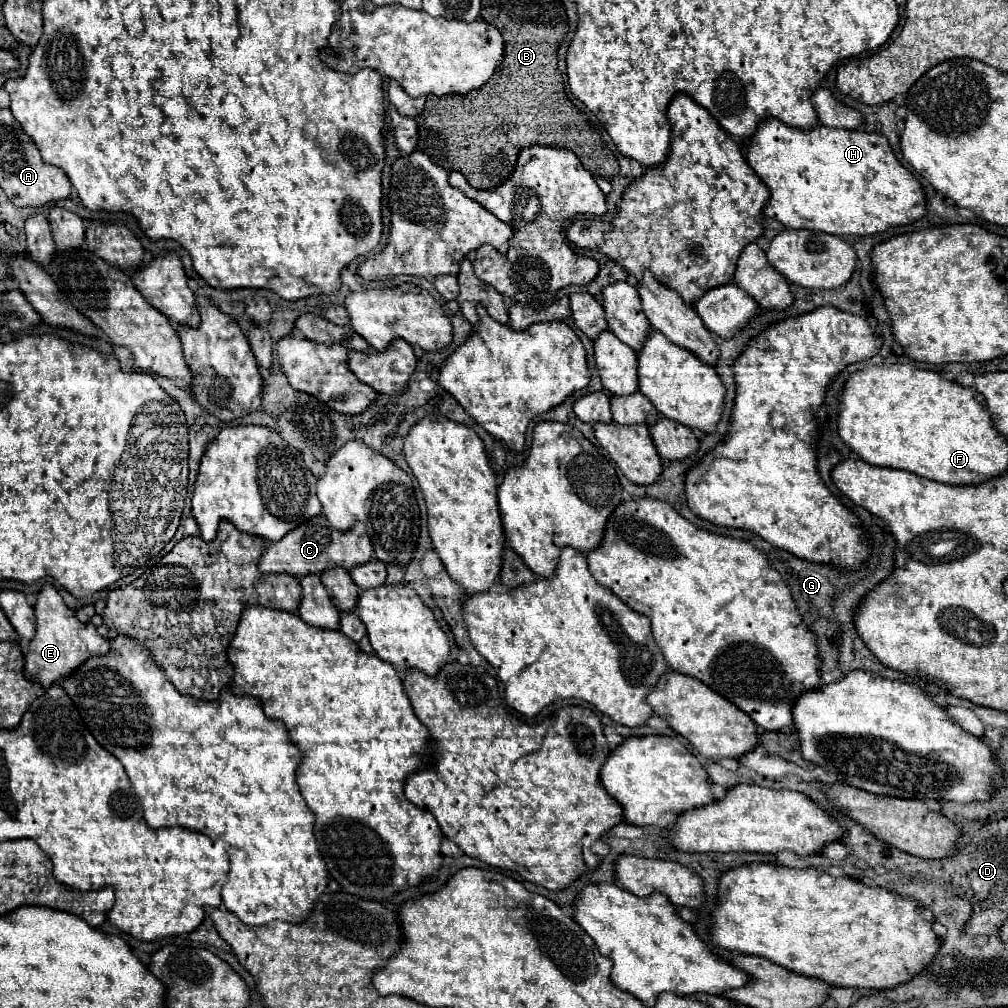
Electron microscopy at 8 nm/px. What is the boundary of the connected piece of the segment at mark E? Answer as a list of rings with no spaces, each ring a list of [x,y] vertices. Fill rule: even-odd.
[[[45,583],[43,589],[37,593],[35,601],[35,635],[29,641],[25,653],[25,675],[33,675],[43,687],[49,687],[57,679],[69,675],[69,671],[77,669],[85,659],[93,655],[103,655],[109,651],[109,641],[101,637],[93,623],[81,623],[75,613],[63,603],[61,595],[55,591],[53,585]]]

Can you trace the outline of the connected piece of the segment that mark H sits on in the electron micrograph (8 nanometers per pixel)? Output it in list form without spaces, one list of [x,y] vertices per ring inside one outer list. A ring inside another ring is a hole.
[[[771,117],[771,119],[765,119],[763,123],[757,125],[757,131],[747,139],[747,163],[749,167],[761,177],[761,181],[769,187],[769,201],[763,209],[765,217],[773,217],[777,219],[779,223],[783,223],[787,229],[815,229],[815,231],[825,231],[825,233],[831,233],[831,235],[873,235],[873,233],[879,233],[879,231],[885,231],[889,229],[891,225],[907,225],[911,221],[917,221],[925,215],[925,195],[921,191],[921,185],[917,183],[917,179],[895,159],[887,139],[879,133],[867,133],[867,131],[859,131],[859,129],[833,129],[833,127],[823,127],[823,125],[817,125],[813,129],[795,129],[795,127],[789,127],[785,123],[781,123],[779,119]]]

